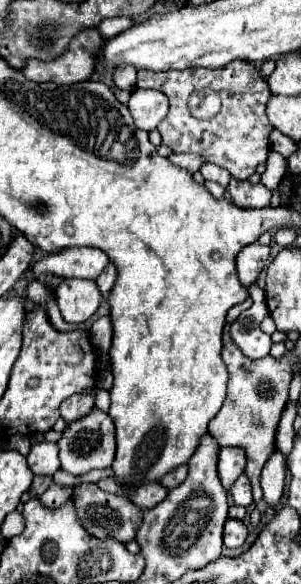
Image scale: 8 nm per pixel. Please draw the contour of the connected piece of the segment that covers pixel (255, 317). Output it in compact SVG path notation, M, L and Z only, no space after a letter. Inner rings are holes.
M253 298L253 306L245 312L241 312L241 316L231 324L229 328L229 336L235 342L235 346L251 360L257 358L265 358L269 354L271 348L271 336L267 336L259 324L267 314L267 306L265 304L257 304L257 300L265 300L265 298Z

